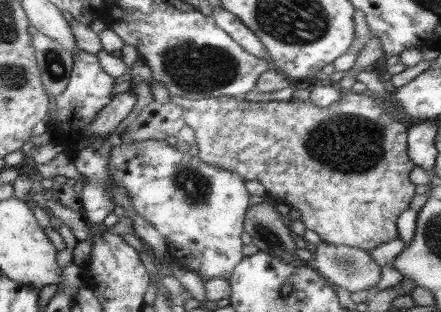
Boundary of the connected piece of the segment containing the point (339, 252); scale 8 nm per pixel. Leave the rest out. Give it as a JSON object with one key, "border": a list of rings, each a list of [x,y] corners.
{"border":[[[320,241],[311,247],[310,265],[326,281],[349,292],[367,291],[379,282],[380,268],[366,250]]]}

